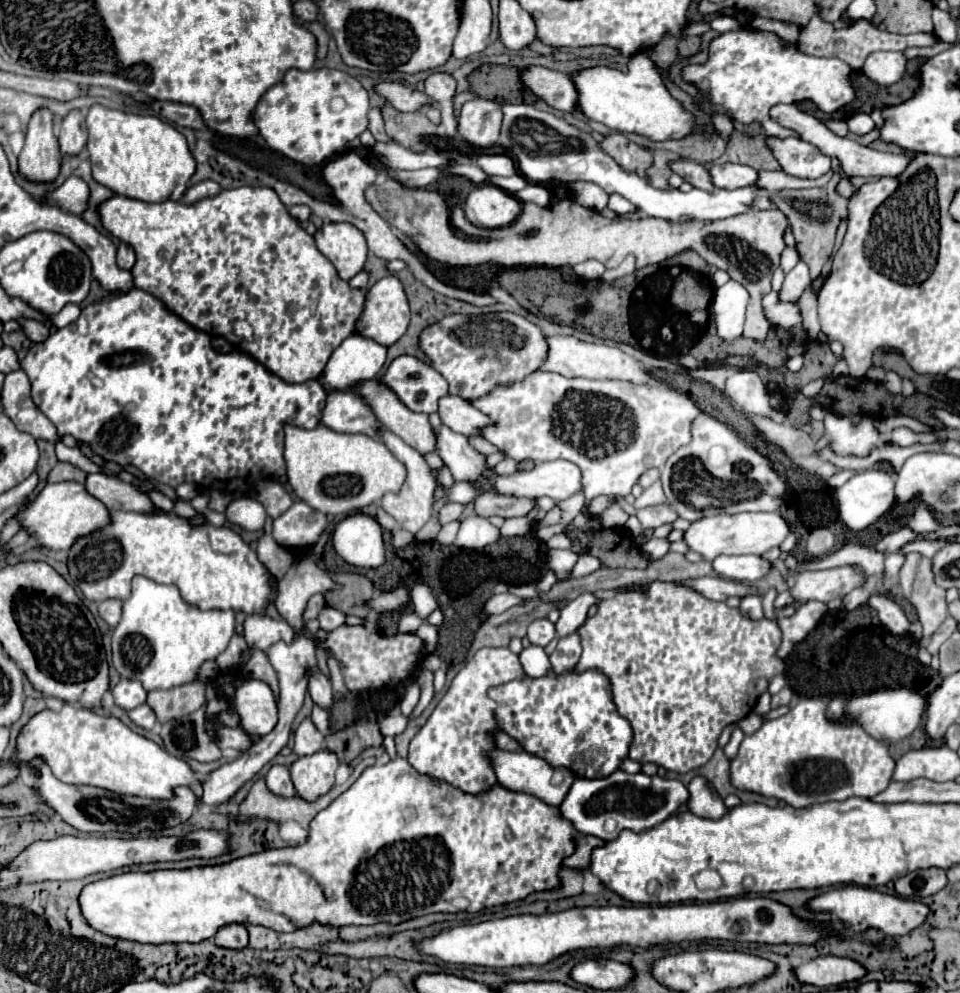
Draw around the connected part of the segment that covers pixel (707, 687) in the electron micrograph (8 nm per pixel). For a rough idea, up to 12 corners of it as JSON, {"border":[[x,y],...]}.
{"border":[[677,581],[597,591],[577,673],[629,759],[705,765],[781,629]]}

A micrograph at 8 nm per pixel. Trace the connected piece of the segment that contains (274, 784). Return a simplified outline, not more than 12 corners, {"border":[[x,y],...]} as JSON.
{"border":[[275,765],[265,783],[277,797],[291,799],[295,789],[289,769]]}

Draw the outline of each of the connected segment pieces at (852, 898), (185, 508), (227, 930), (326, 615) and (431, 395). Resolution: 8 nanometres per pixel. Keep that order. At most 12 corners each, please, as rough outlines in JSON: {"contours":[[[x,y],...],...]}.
{"contours":[[[847,885],[809,901],[853,933],[877,927],[889,937],[917,929],[921,901]],[[177,498],[173,512],[191,519],[197,511],[189,502]],[[227,925],[215,935],[219,947],[245,949],[245,925]],[[325,607],[319,613],[319,623],[325,631],[345,623],[345,615]],[[399,355],[379,379],[415,413],[437,413],[449,395],[427,361]]]}

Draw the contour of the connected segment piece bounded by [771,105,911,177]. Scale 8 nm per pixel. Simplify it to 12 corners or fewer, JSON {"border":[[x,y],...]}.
{"border":[[775,105],[771,119],[795,131],[847,177],[895,177],[911,159],[835,135],[823,121]]}

